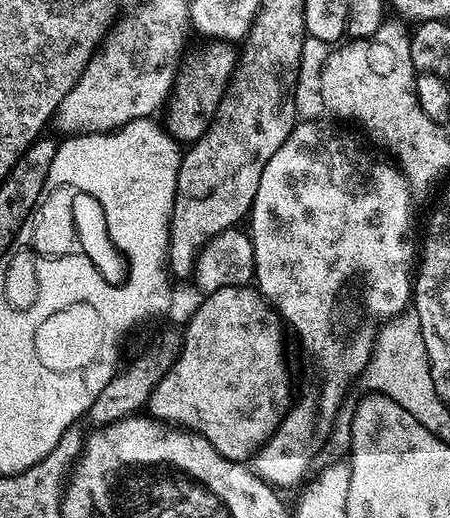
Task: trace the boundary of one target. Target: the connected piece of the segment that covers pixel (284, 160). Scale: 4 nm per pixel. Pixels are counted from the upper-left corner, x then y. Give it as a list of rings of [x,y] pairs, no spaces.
[[[295,122],[292,133],[275,155],[264,165],[264,173],[260,173],[260,189],[256,189],[256,201],[250,206],[248,216],[248,234],[254,250],[254,278],[257,290],[263,299],[270,304],[278,314],[278,318],[292,334],[298,338],[298,355],[302,364],[296,371],[296,398],[287,406],[277,427],[252,455],[252,470],[258,478],[270,484],[275,489],[294,487],[307,478],[306,470],[314,463],[314,458],[329,444],[333,423],[337,413],[347,402],[346,394],[350,386],[363,378],[363,371],[373,357],[373,349],[378,337],[378,330],[389,319],[394,319],[402,311],[407,310],[412,303],[412,292],[416,278],[416,243],[410,240],[410,226],[414,223],[414,199],[410,196],[412,186],[406,176],[393,162],[385,163],[382,159],[373,159],[356,140],[345,135],[338,127],[330,123]]]

